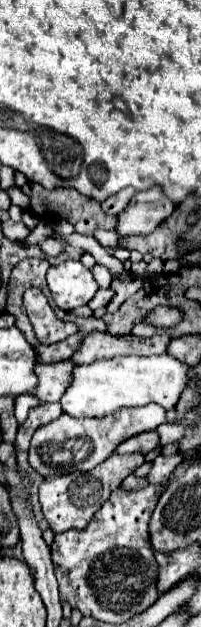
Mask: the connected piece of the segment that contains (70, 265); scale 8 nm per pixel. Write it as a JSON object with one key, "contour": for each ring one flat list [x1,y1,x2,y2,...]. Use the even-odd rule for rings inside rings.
{"contour":[[75,260,51,266,47,272,47,286,55,304,67,312,85,306,99,290,99,284,95,282,93,274,81,262]]}

